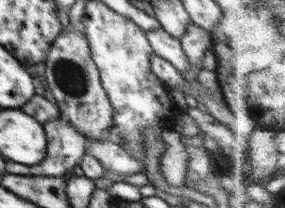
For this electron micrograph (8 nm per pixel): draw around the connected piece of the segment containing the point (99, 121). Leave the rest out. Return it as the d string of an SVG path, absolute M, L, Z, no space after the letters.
M69 24L62 28L45 58L48 90L55 96L56 106L81 134L107 141L112 128L113 109L100 83L100 73L91 57L91 48L81 27Z

